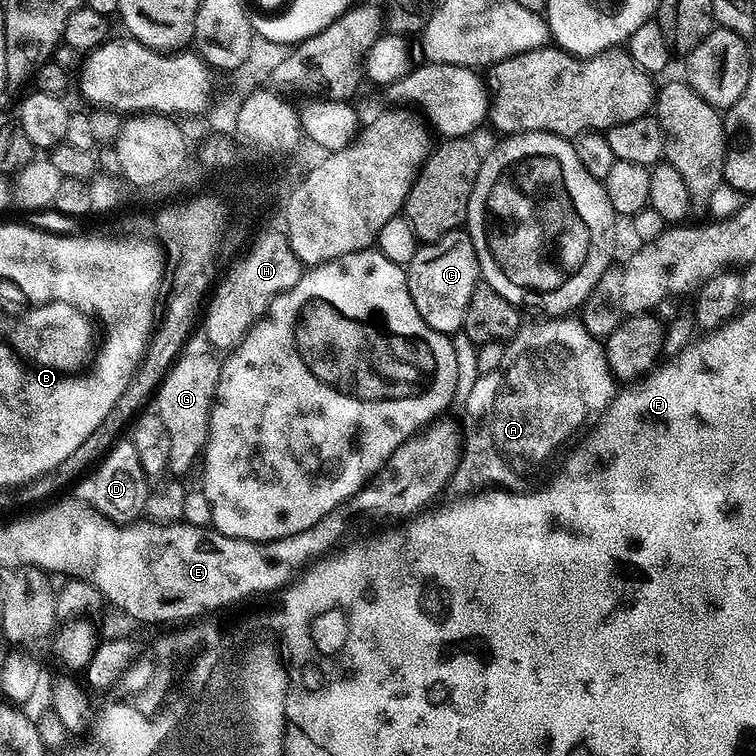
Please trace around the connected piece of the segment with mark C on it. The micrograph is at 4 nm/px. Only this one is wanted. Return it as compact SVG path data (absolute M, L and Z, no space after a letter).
M457 230L417 247L414 258L406 265L410 298L418 314L436 332L456 334L463 329L470 294L478 286L480 267L474 254L474 242L467 231Z

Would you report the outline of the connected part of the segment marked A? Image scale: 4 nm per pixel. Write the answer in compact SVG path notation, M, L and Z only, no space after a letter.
M544 318L541 319L541 321L541 324L525 323L520 331L517 332L511 340L507 341L504 357L502 358L502 366L490 374L477 376L474 386L470 390L470 398L466 398L466 402L462 406L464 420L462 419L460 461L450 481L451 491L456 491L457 493L455 495L457 497L463 498L469 494L475 493L477 490L524 490L529 486L535 485L537 483L535 480L539 478L540 471L547 466L548 459L556 455L559 457L561 455L560 447L562 447L571 436L577 435L576 437L579 437L585 429L595 425L597 421L603 417L604 411L606 411L608 405L612 403L612 397L615 396L618 391L617 381L612 375L612 371L608 365L608 359L604 353L604 344L601 343L599 339L591 336L591 334L587 332L586 326L581 324L579 319Z

